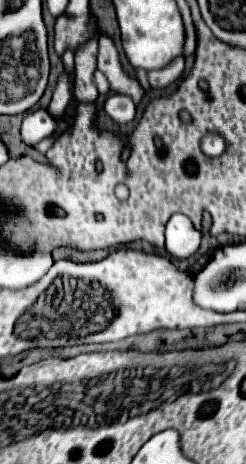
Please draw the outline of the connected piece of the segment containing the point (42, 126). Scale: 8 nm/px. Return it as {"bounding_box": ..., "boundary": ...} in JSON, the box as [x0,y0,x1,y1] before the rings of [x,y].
{"bounding_box":[21,108,57,146],"boundary":[[[39,108],[35,112],[29,112],[25,118],[23,118],[23,126],[21,126],[21,136],[25,140],[25,144],[33,146],[37,142],[41,142],[43,138],[51,136],[55,132],[57,124],[55,120],[49,116],[47,110]]]}

